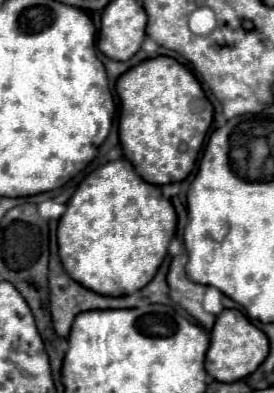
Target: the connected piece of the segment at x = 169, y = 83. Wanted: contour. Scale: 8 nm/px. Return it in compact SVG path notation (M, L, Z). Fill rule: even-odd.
M157 56L143 60L119 76L115 90L121 100L119 140L135 172L145 182L157 186L185 180L195 166L213 122L213 106L199 80L175 58Z

